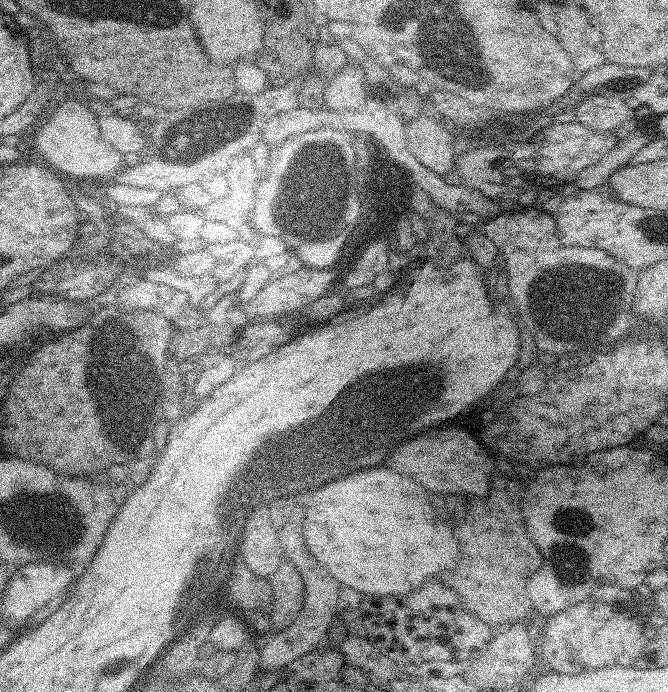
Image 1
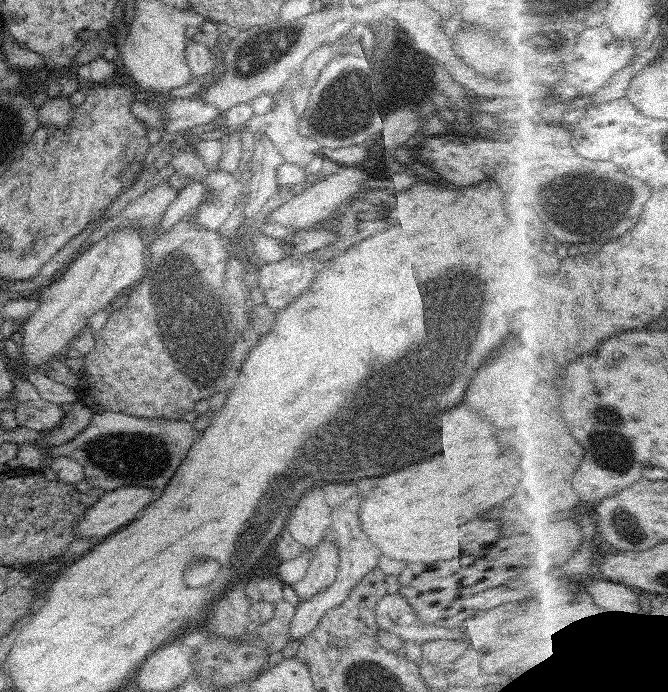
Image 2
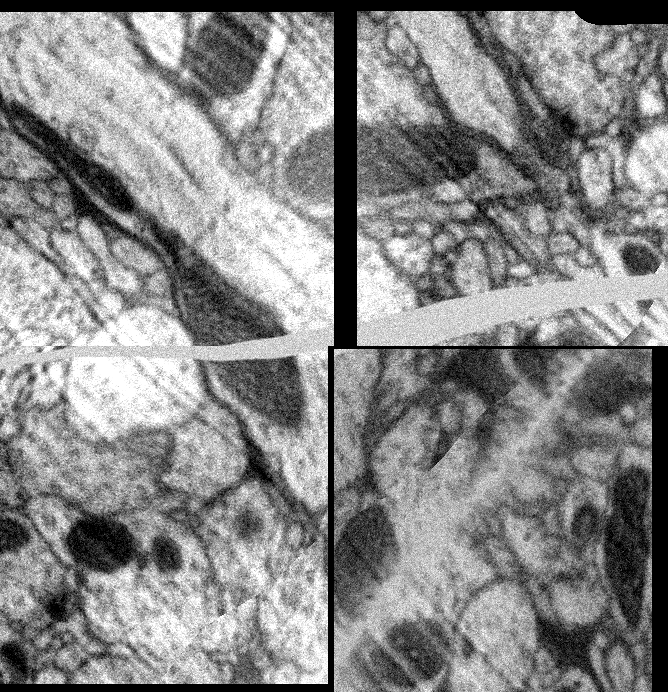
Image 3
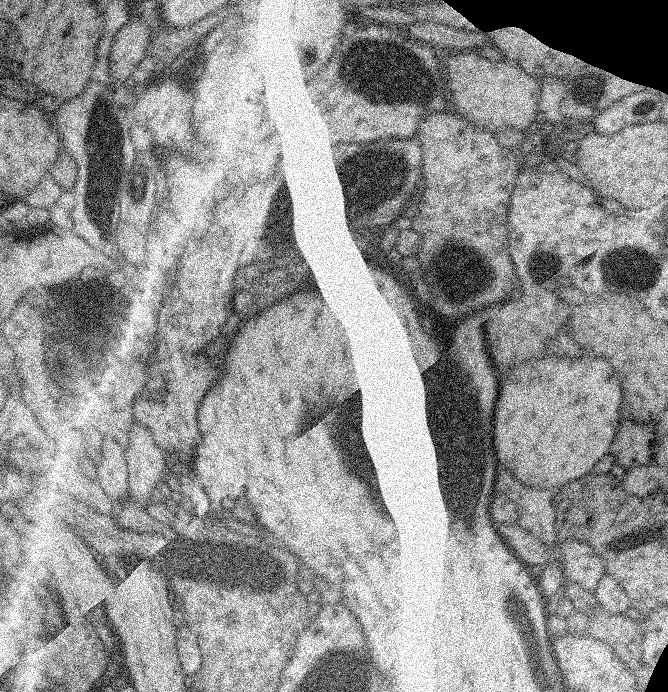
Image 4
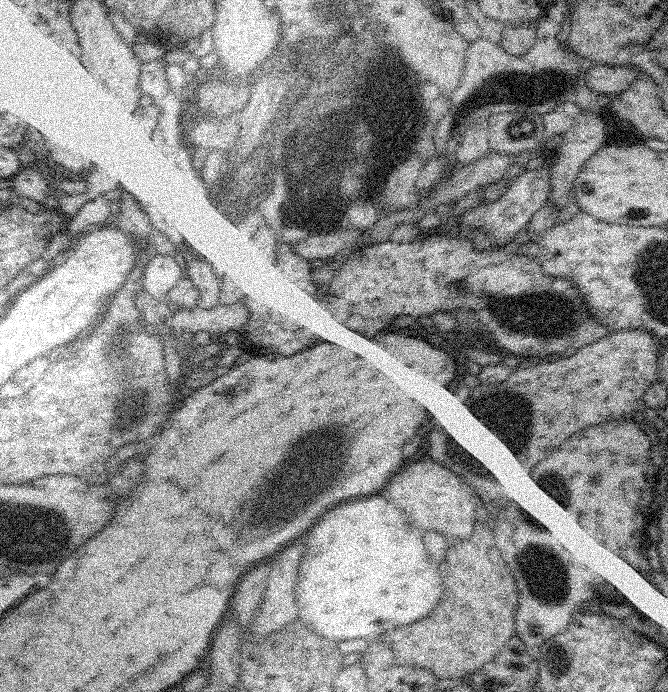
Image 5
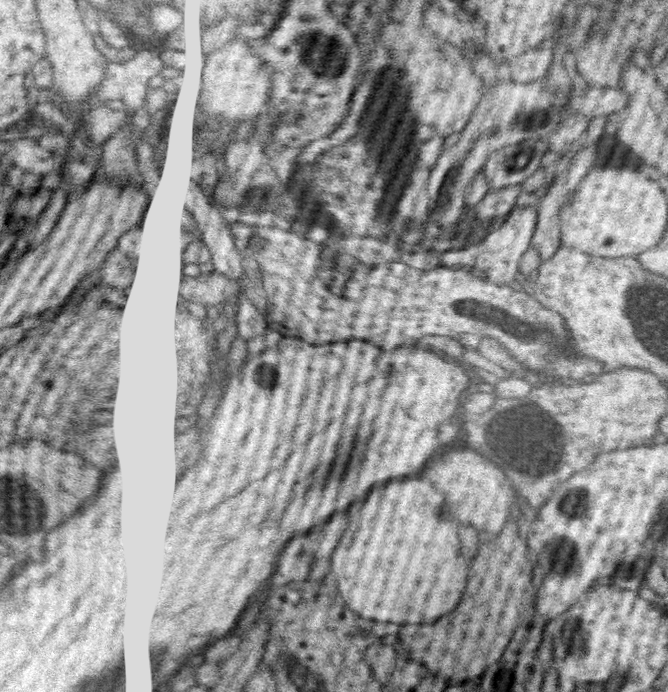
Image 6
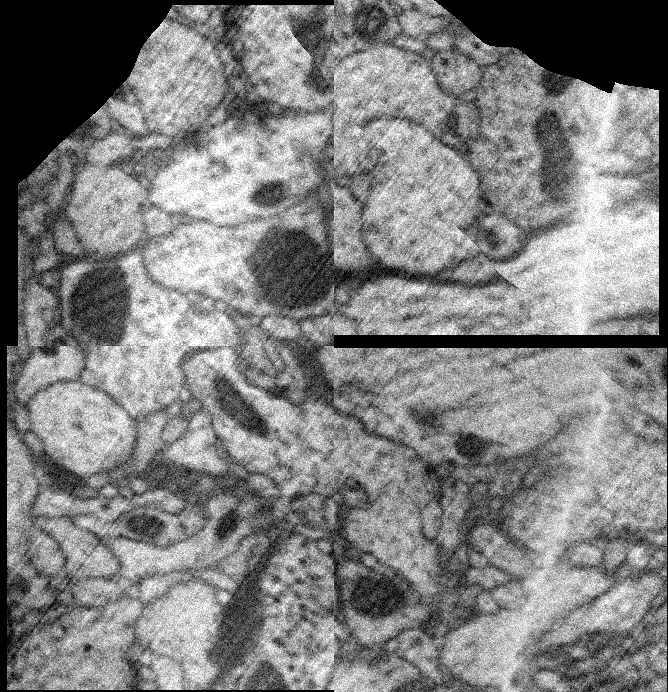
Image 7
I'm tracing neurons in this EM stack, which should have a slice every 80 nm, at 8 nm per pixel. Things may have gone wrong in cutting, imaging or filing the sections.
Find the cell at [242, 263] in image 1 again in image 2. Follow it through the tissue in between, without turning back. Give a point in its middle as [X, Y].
[267, 161]

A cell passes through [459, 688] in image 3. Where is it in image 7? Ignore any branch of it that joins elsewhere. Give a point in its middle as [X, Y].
[83, 428]

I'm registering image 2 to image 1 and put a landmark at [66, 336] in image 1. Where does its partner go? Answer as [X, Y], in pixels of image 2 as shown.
[133, 293]

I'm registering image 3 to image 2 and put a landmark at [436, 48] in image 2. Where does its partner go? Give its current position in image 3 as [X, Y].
[620, 426]

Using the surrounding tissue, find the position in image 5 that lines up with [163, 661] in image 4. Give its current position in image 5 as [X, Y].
[1, 364]

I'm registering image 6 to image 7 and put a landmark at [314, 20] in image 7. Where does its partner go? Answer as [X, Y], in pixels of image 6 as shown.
[582, 663]

